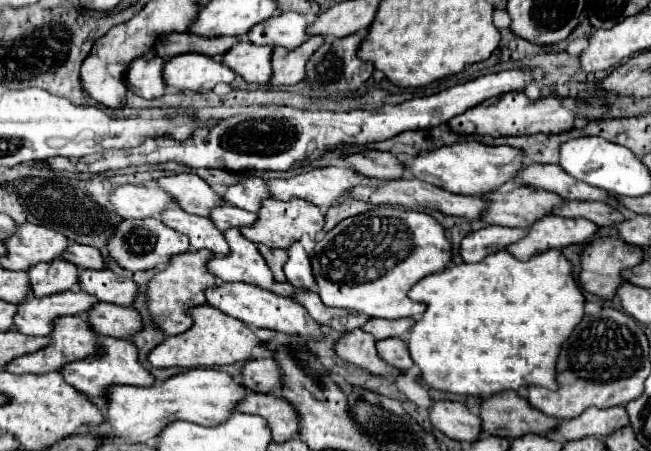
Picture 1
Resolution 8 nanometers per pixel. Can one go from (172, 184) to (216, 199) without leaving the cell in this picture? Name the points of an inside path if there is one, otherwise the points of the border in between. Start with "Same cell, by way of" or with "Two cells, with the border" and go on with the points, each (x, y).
Same cell, by way of (194, 186)

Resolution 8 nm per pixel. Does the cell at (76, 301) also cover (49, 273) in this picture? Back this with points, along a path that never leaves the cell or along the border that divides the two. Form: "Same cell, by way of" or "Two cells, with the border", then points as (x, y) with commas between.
Two cells, with the border (32, 294), (37, 297), (44, 297), (51, 296), (52, 294), (57, 294), (63, 291), (76, 291), (79, 289)

